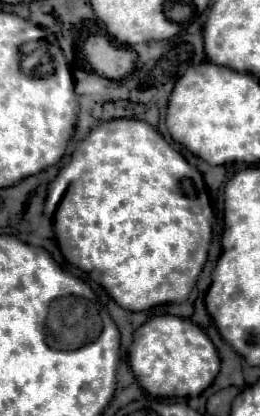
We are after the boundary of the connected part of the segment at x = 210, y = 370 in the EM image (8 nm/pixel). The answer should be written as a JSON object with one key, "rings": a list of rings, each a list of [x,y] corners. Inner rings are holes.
{"rings":[[[171,314],[153,316],[133,332],[129,364],[139,384],[159,398],[199,396],[219,372],[219,356],[209,336],[195,322]]]}

